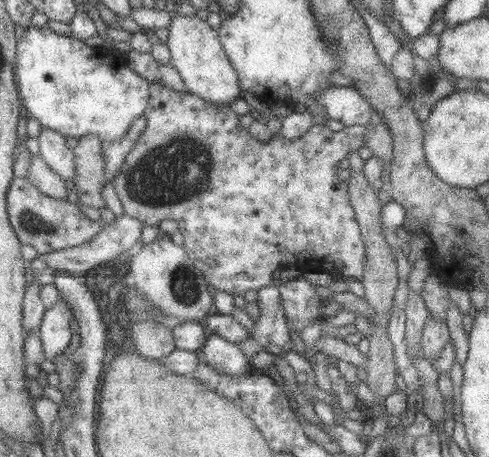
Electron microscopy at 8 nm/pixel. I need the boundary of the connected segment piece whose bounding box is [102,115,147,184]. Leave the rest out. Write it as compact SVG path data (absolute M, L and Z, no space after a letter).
M142 115L128 128L128 132L124 132L125 136L121 140L114 143L103 143L102 151L107 163L105 176L110 184L113 183L113 179L122 167L126 156L132 151L136 140L146 130L146 125L146 117Z

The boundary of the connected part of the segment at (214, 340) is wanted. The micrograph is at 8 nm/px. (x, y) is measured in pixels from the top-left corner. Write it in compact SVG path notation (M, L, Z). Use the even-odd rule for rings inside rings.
M210 335L200 350L200 356L218 373L238 376L250 370L249 359L242 353L239 343L218 335Z

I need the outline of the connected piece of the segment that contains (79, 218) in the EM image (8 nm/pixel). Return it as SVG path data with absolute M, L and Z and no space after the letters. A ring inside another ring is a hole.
M28 177L14 180L9 192L9 212L11 222L18 231L18 236L26 245L32 245L41 256L48 253L74 248L90 242L101 232L103 222L94 222L80 212L77 204L42 192Z

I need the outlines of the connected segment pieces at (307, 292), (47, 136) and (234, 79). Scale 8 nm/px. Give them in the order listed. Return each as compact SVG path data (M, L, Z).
M298 275L290 282L279 284L278 288L290 331L297 331L300 334L306 325L321 318L322 298L316 292L316 287L303 276Z
M44 127L41 139L41 156L66 181L75 178L76 166L74 150L68 146L66 134Z
M178 13L173 16L168 30L166 45L171 52L171 64L188 88L188 93L196 94L216 105L228 105L241 96L238 73L232 66L216 29L196 14L187 16Z

